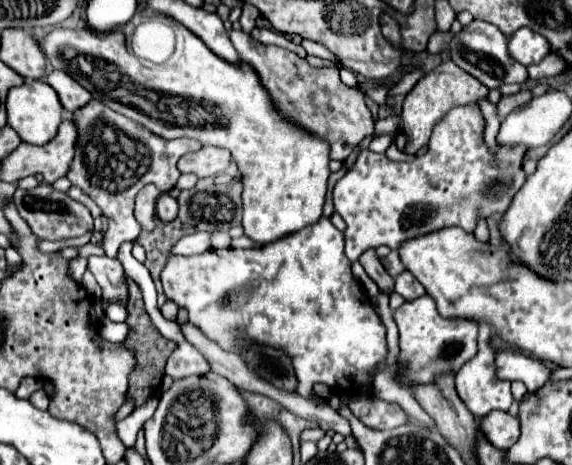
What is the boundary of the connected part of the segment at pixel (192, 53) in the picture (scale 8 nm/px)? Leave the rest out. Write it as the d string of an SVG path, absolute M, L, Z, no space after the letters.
M170 20L170 26L176 32L176 50L164 64L136 58L126 46L120 30L96 34L90 28L56 28L44 36L36 36L36 42L54 70L72 76L96 98L100 98L100 94L94 84L90 84L88 74L82 72L80 58L102 58L114 64L120 74L128 76L132 84L164 94L164 122L152 120L134 106L104 100L106 106L140 122L154 134L162 138L186 136L200 140L202 144L230 150L244 182L242 228L258 246L276 242L286 234L294 234L304 226L318 222L326 196L326 180L330 176L330 146L324 140L310 136L300 126L294 128L288 120L280 118L268 92L260 86L258 74L248 64L228 64L226 60L212 56L212 50L176 20Z

